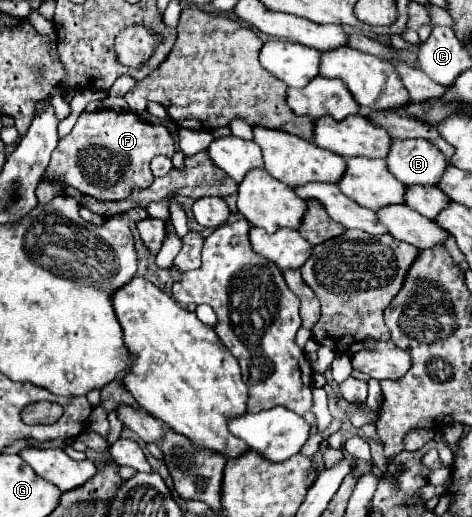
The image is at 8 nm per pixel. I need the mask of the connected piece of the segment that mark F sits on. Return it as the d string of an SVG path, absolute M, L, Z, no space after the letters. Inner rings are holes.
M99 109L79 115L73 131L59 141L51 155L47 175L67 183L99 201L121 201L133 189L147 189L153 183L149 163L155 155L173 155L175 143L167 127L141 121L133 113Z

